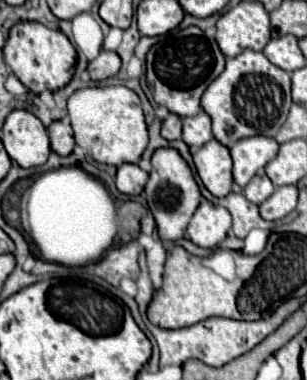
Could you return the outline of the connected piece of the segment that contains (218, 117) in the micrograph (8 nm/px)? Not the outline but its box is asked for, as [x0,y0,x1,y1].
[201,50,291,146]

